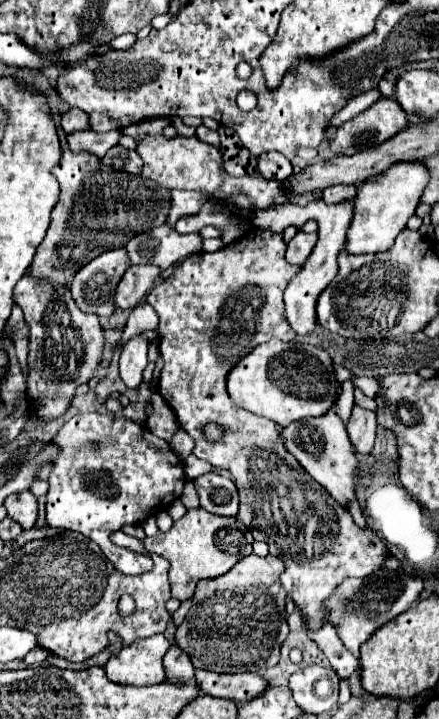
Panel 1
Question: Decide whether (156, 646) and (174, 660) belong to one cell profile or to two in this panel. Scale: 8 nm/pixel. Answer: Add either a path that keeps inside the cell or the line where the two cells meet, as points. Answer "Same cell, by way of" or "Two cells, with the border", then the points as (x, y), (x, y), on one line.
Two cells, with the border (168, 683), (163, 658), (165, 657), (167, 650), (169, 650), (173, 642)

